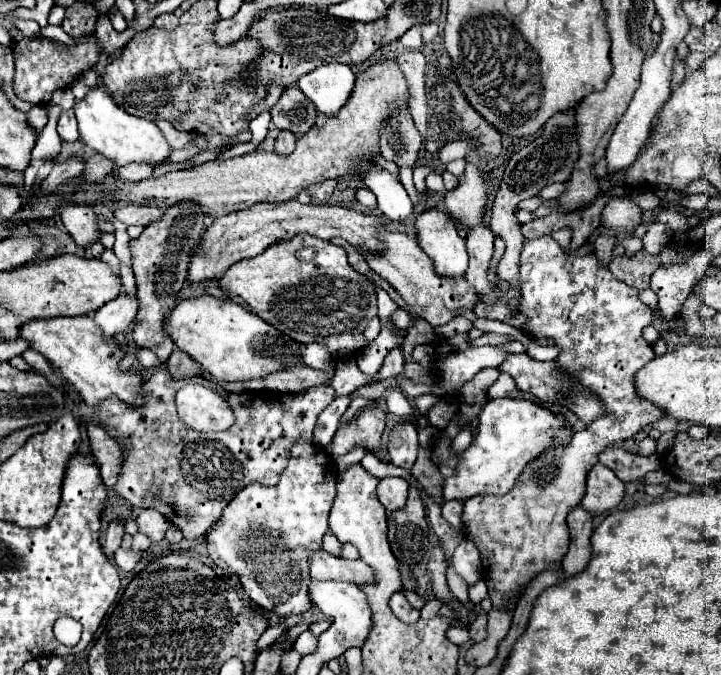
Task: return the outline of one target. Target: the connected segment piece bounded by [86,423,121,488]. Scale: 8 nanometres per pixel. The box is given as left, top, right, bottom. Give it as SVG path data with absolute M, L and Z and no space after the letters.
M90 423L86 429L89 442L91 442L91 450L101 468L103 482L107 488L113 488L117 480L119 464L121 464L121 448L107 432L103 432L103 428Z

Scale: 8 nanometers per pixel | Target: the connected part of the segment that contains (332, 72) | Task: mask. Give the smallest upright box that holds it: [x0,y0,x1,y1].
[299,64,355,116]

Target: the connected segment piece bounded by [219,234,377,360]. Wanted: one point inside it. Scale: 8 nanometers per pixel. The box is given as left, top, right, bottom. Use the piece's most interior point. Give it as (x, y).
(323, 300)

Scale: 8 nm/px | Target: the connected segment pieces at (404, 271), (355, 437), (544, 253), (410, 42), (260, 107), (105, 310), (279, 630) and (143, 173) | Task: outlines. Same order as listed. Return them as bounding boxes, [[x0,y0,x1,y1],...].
[[359,230,477,326],[331,408,391,462],[461,236,665,608],[400,25,422,49],[247,86,284,121],[95,292,139,338],[257,622,289,652],[117,164,153,182]]

